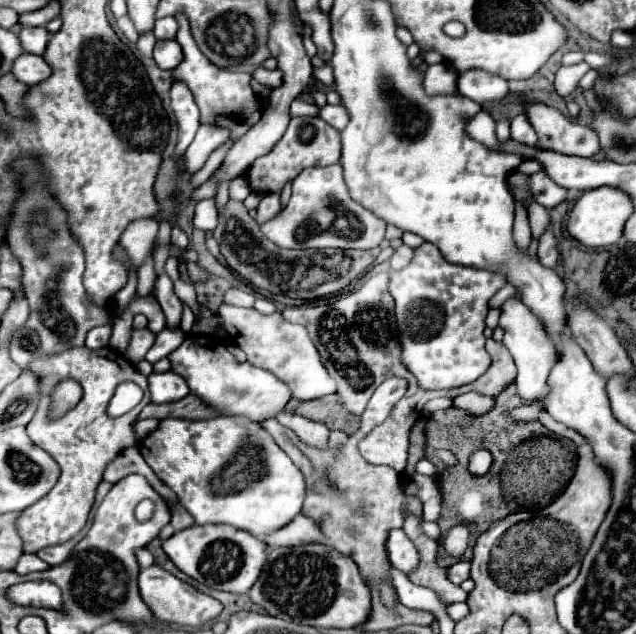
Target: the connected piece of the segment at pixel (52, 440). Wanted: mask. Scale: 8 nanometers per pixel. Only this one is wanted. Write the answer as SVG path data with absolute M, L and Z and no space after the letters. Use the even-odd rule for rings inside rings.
M75 347L71 351L41 359L41 363L33 369L41 377L41 403L35 417L27 425L27 434L33 443L45 449L61 467L61 477L55 487L33 507L23 511L17 523L19 535L23 537L24 553L35 554L43 547L69 541L86 525L105 467L115 459L117 453L125 451L131 445L137 445L135 423L141 409L151 403L151 395L147 389L147 377L143 377L123 355L111 348L108 354L106 348L91 351L87 347ZM63 379L77 381L83 389L83 397L81 403L69 409L63 417L51 419L51 393ZM123 381L137 383L143 389L143 401L133 411L121 417L109 417L105 409L117 385Z

